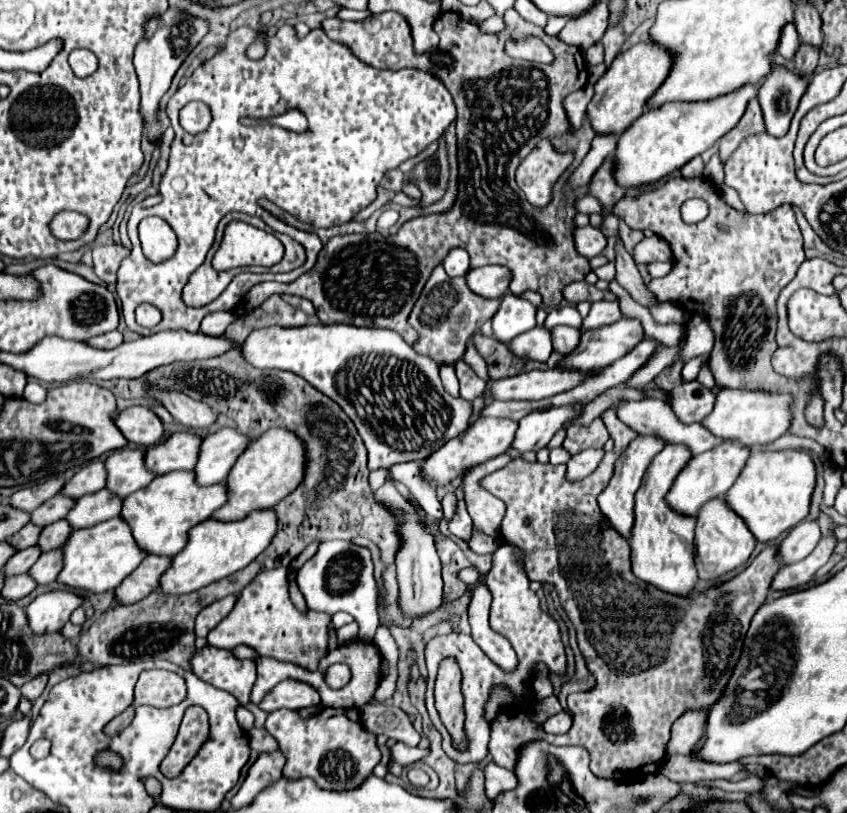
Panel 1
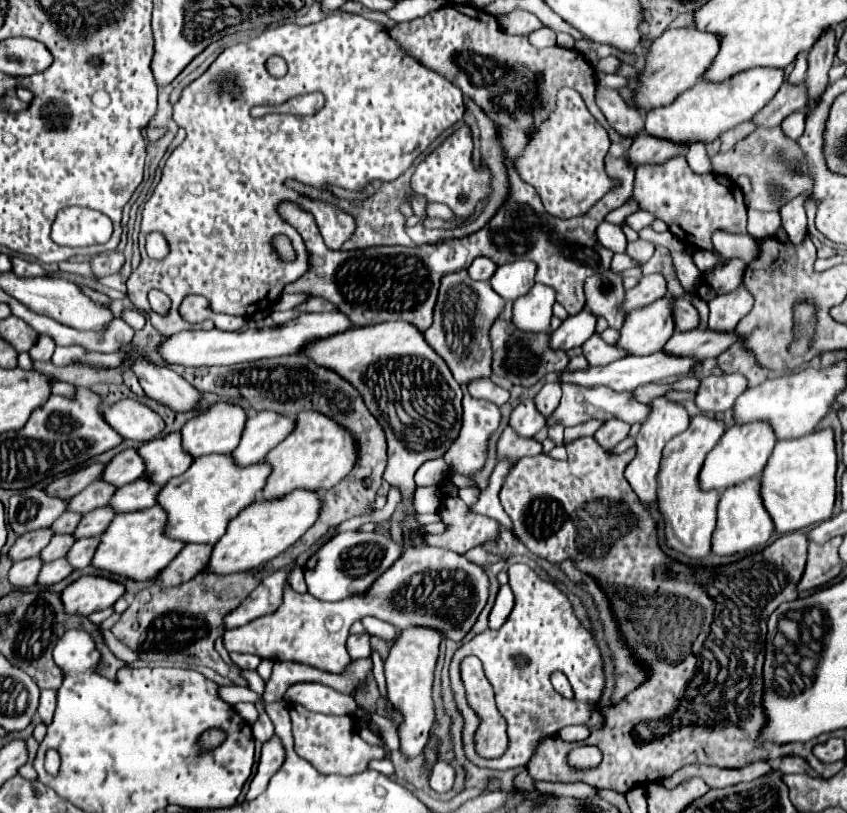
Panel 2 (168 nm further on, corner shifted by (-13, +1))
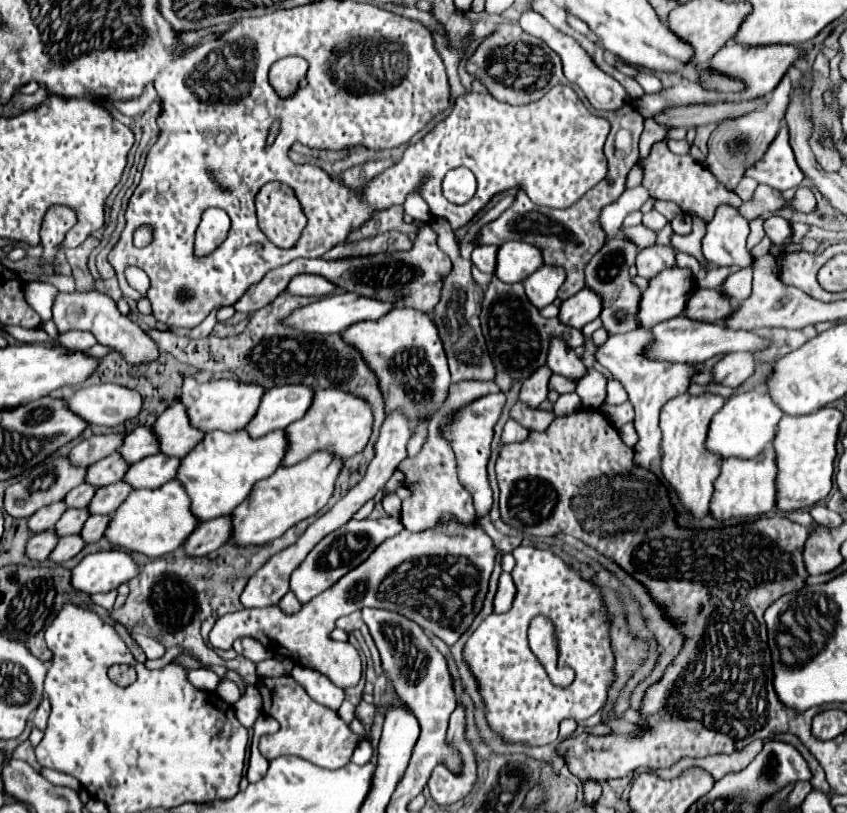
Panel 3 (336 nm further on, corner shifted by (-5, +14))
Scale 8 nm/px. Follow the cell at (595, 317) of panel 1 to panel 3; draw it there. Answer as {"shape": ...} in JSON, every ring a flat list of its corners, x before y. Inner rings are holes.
{"shape":[[654,244,650,248,640,250,636,258,636,268,644,278,654,278,658,272,662,272,664,268,672,268,674,264,676,264,676,248,662,244]]}

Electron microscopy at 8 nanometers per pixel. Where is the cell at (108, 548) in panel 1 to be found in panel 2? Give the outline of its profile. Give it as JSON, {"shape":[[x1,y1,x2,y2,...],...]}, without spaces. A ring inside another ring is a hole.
{"shape":[[158,505,134,513,116,515,110,527,100,535,100,543,98,543,98,551,94,553,92,567,102,573,116,575,122,579,132,579,132,581,154,579,156,573,162,571,170,563,170,559,174,559,184,547,184,543,164,537,164,525,166,525,166,515]]}

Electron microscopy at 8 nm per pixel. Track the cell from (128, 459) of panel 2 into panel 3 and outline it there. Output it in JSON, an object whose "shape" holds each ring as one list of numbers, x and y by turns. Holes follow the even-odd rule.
{"shape":[[138,426,130,434,126,434,126,440,120,446,120,454,130,464,134,464,146,456,158,454,158,452,160,452,158,438,152,432,152,428,148,428,148,426]]}

